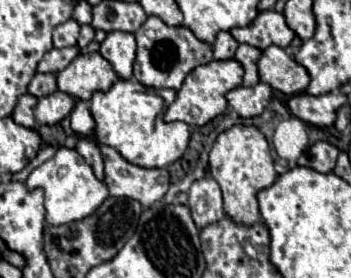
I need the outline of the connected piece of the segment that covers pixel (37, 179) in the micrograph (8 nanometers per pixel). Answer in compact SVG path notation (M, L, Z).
M59 147L49 161L35 167L25 181L25 187L29 191L39 187L43 189L45 209L47 209L45 223L53 227L89 217L109 197L107 187L93 175L93 169L85 163L85 159L75 149L67 149L67 147Z

